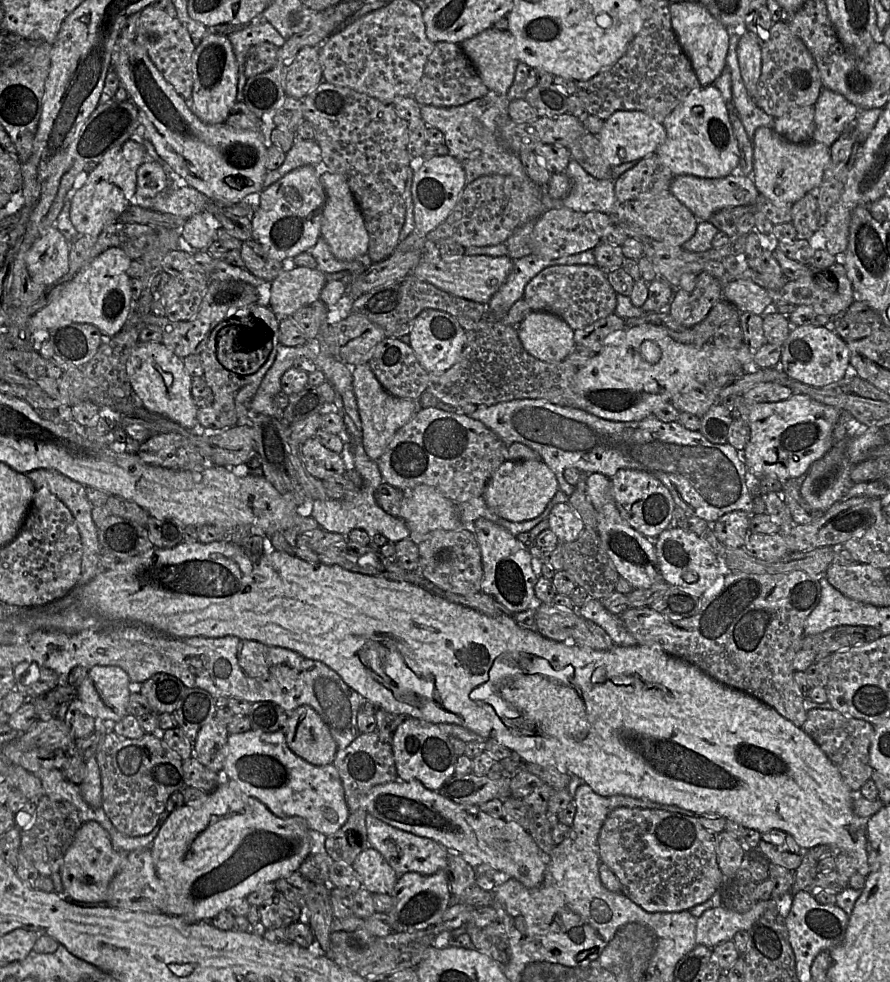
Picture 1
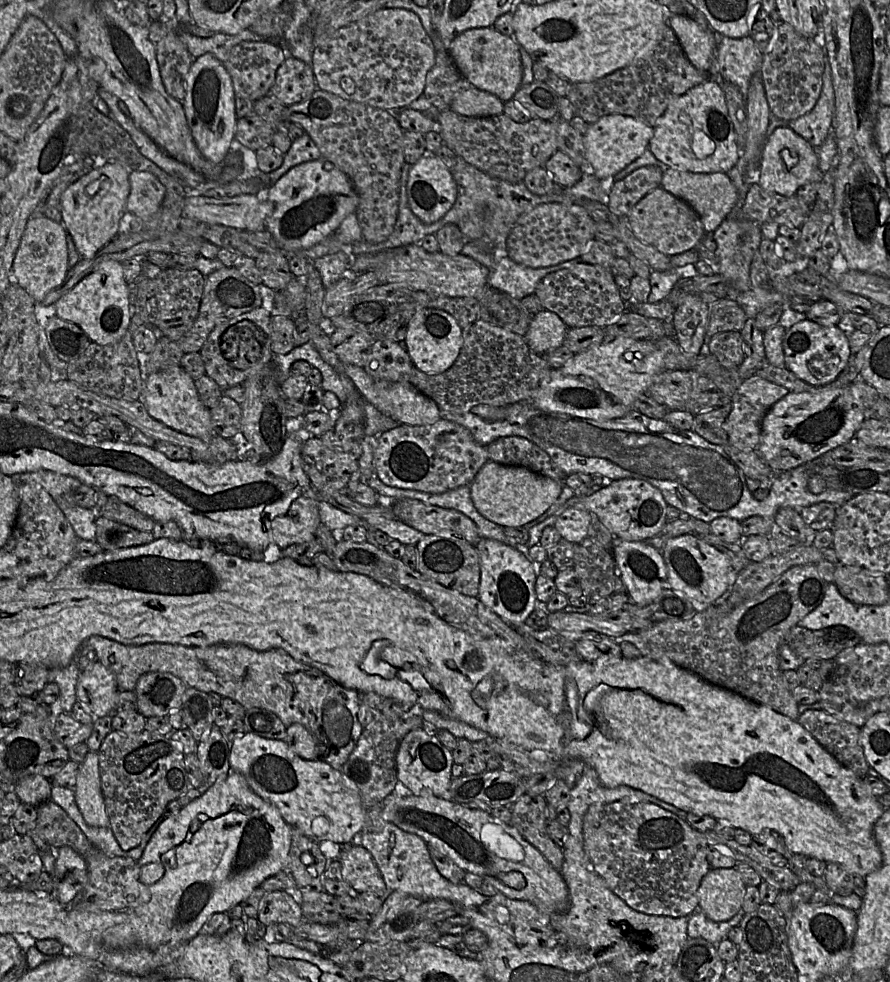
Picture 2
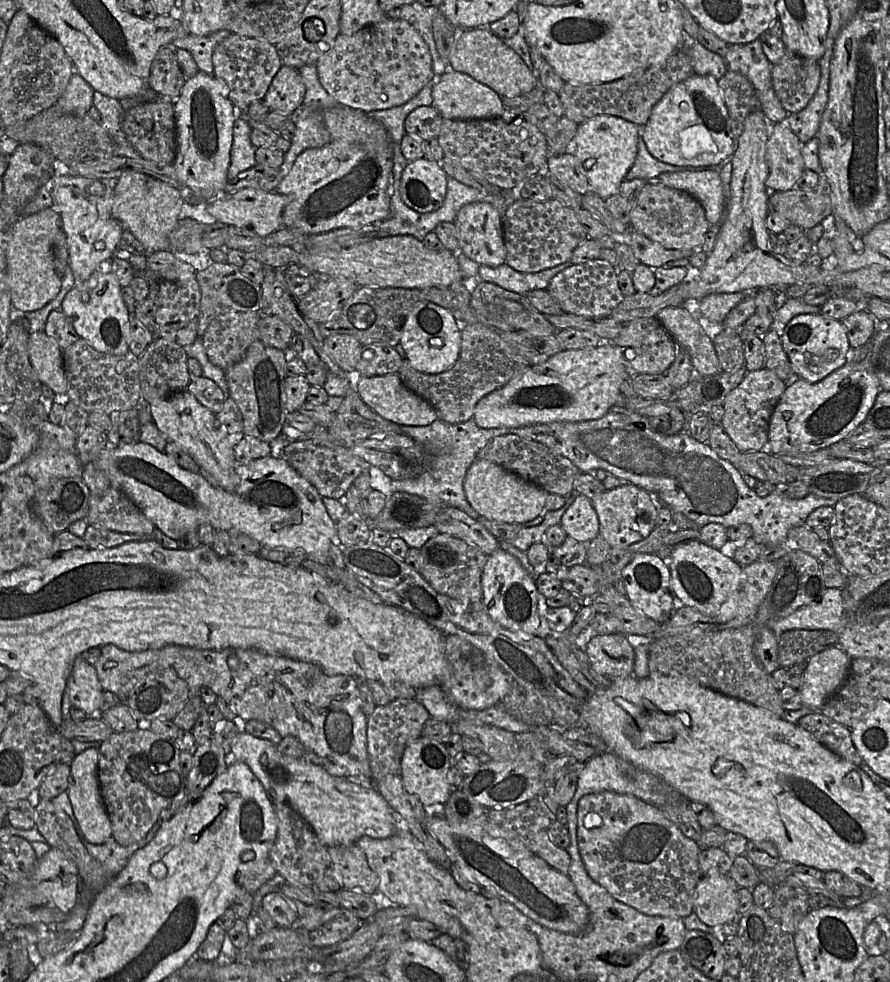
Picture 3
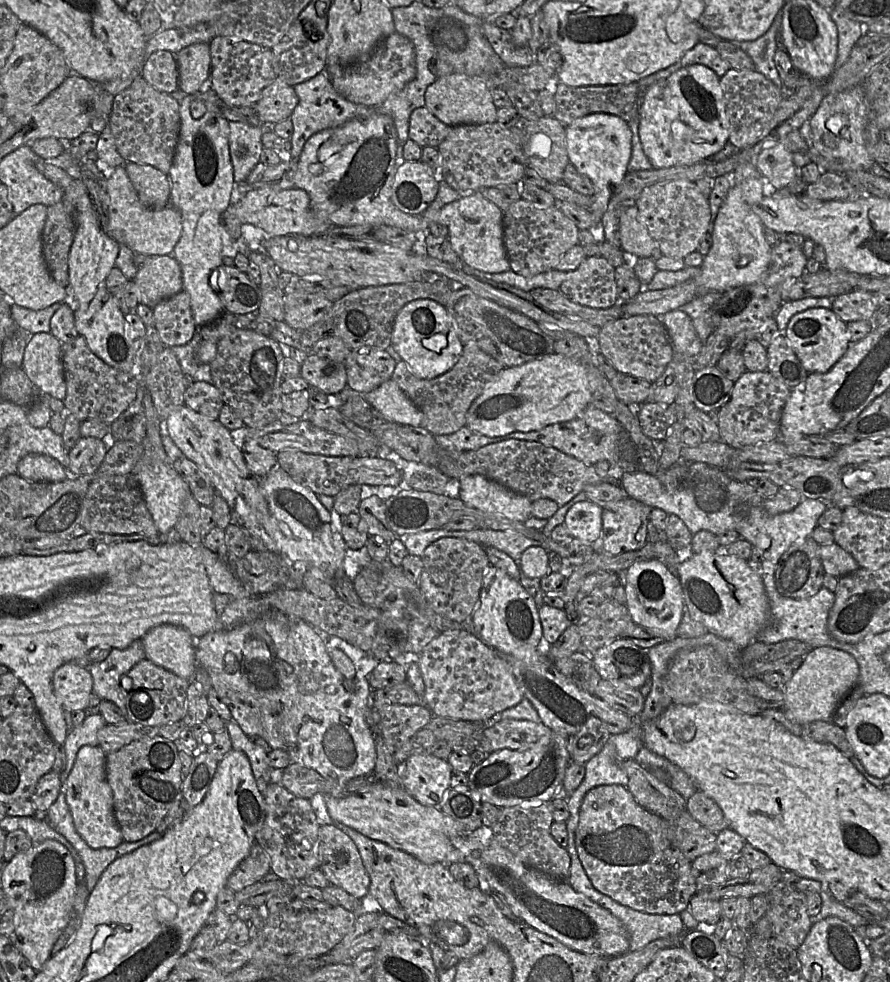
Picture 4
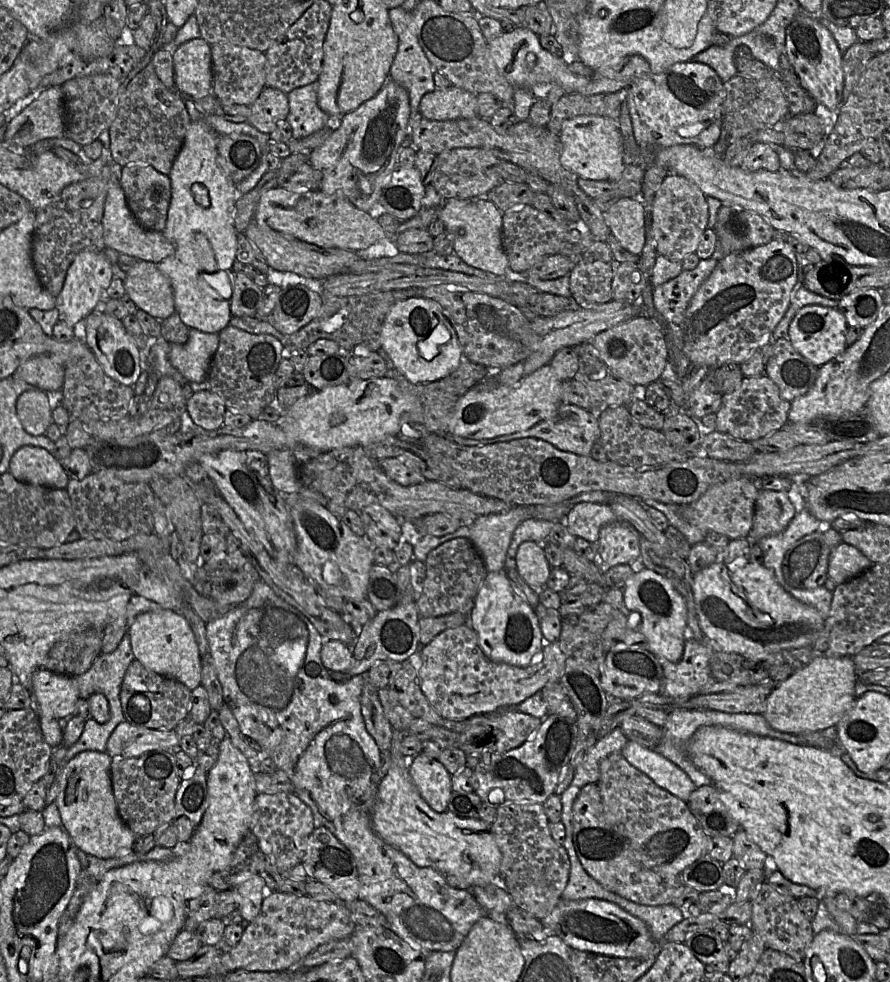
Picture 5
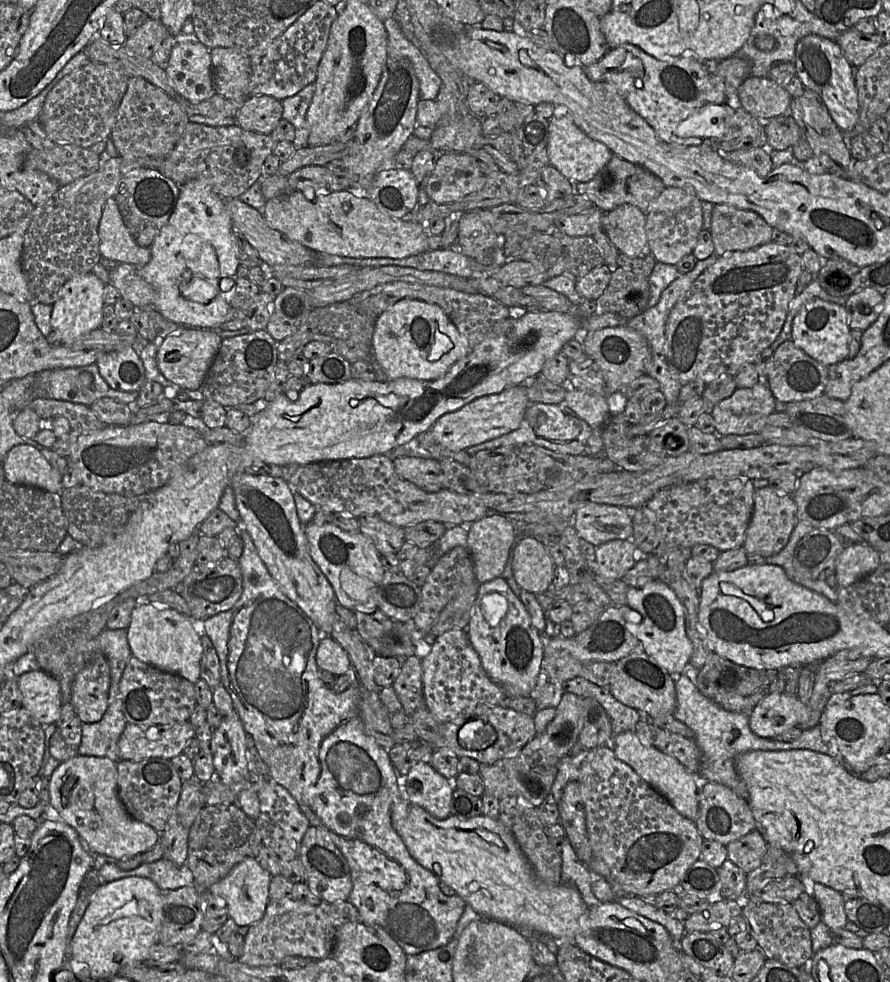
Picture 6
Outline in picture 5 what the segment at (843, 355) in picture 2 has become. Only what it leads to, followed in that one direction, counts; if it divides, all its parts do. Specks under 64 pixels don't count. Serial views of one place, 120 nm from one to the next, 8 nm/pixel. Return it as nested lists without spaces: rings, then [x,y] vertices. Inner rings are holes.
[[[812,304],[798,310],[790,323],[787,338],[802,356],[819,368],[846,350],[848,327],[838,308]]]

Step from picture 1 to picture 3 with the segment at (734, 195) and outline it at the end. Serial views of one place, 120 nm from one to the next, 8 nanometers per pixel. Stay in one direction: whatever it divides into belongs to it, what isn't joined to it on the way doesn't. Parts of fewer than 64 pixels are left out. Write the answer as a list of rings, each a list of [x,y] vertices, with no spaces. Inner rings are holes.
[[[714,169],[682,170],[664,172],[658,181],[667,187],[684,191],[700,201],[710,225],[720,219],[724,209],[723,184]]]

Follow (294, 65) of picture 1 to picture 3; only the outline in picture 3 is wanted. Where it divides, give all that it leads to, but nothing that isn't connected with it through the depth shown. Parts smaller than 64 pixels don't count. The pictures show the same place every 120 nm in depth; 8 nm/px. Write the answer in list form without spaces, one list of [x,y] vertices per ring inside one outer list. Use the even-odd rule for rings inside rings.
[[[283,65],[263,98],[270,111],[293,115],[303,103],[306,87],[298,69]]]

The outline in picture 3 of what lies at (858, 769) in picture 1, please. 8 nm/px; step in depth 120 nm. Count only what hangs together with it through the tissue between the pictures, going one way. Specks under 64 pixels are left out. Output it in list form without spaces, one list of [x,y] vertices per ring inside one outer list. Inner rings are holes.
[[[819,711],[803,716],[797,725],[841,758],[858,767],[864,763],[852,741],[851,730],[843,724]]]

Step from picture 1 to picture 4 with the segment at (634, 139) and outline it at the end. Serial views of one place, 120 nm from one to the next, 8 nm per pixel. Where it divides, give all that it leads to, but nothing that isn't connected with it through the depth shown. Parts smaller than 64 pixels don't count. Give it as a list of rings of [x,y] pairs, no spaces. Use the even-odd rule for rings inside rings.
[[[591,113],[575,119],[566,126],[568,158],[578,172],[587,176],[594,185],[595,193],[588,209],[594,218],[594,226],[600,224],[614,190],[628,172],[632,153],[632,131],[626,121],[609,113]]]

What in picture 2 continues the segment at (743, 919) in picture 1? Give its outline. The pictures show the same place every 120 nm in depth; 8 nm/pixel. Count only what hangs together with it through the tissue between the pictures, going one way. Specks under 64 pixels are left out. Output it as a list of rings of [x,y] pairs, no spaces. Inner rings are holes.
[[[741,910],[730,920],[715,922],[709,919],[702,911],[693,912],[688,919],[687,934],[689,938],[703,938],[717,945],[726,939],[731,928],[739,926],[745,913]]]

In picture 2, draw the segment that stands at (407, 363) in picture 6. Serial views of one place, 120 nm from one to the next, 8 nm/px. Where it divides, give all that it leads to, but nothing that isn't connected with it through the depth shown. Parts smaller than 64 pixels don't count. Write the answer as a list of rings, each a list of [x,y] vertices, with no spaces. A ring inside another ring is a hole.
[[[423,308],[411,318],[405,343],[415,367],[428,375],[435,375],[445,372],[455,363],[463,345],[463,333],[455,318],[446,311]]]

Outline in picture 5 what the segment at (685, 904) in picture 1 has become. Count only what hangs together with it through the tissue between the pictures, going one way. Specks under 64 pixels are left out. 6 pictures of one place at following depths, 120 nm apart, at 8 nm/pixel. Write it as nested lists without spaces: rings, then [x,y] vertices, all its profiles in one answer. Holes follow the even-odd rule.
[[[589,783],[582,787],[572,807],[573,845],[585,871],[605,889],[638,904],[658,906],[672,905],[676,890],[682,885],[680,876],[662,876],[644,867],[634,857],[630,841],[606,819],[599,787]]]

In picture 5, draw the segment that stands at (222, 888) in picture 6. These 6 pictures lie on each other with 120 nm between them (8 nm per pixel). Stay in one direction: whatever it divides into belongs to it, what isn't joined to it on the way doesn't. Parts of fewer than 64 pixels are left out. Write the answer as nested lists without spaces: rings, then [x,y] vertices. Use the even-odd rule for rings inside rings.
[[[243,872],[235,878],[234,889],[239,897],[239,912],[247,927],[260,913],[264,897],[267,894],[264,879],[257,873]]]

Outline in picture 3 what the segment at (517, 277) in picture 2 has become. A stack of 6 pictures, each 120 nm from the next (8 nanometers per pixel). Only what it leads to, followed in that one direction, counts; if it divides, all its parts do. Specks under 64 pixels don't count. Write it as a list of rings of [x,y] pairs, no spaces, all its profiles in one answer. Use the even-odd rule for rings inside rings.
[[[568,261],[537,273],[519,272],[507,263],[497,267],[480,265],[478,279],[483,282],[494,283],[506,290],[526,296],[531,290],[546,290],[555,275],[572,265]]]

